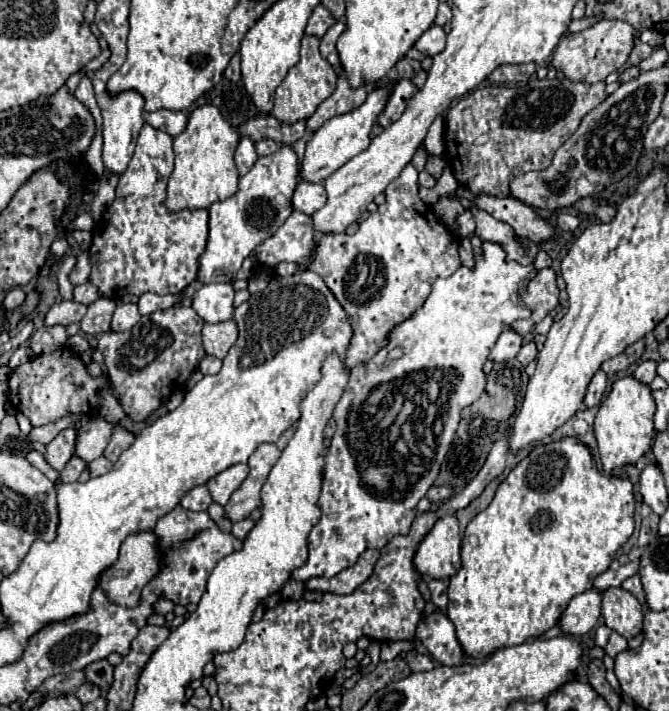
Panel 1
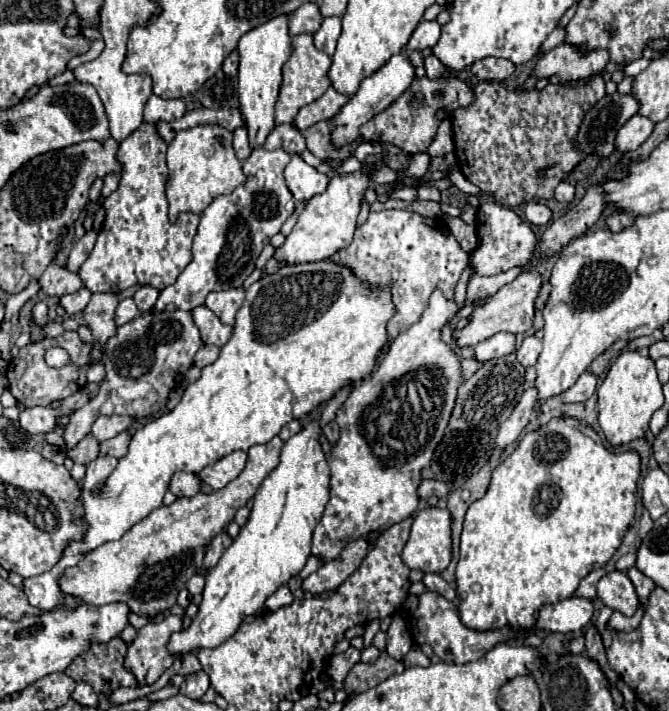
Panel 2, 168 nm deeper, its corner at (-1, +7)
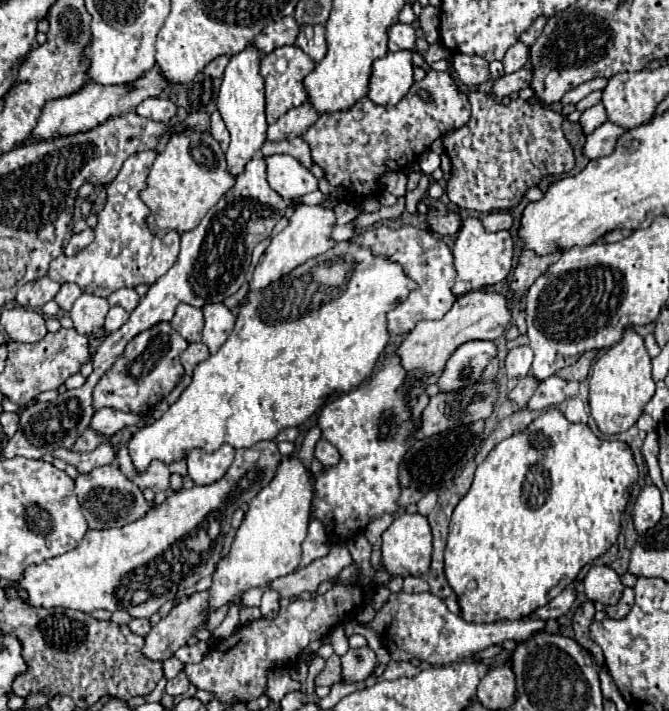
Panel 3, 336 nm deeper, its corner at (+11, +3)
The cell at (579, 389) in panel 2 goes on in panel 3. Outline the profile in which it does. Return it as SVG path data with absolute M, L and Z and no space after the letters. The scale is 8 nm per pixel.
M556 375L544 379L544 383L538 385L538 389L534 391L534 395L530 397L530 401L528 401L526 407L532 409L532 411L542 411L546 407L560 405L566 399L564 387L566 387L566 381L560 379L560 377L556 377Z

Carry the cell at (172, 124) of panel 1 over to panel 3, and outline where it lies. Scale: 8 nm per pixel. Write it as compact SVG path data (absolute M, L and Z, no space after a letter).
M150 97L146 99L144 103L140 103L136 107L136 113L142 115L142 117L148 117L152 121L158 121L158 123L166 123L170 121L174 115L176 115L178 107L168 101L168 99L160 99L160 97Z

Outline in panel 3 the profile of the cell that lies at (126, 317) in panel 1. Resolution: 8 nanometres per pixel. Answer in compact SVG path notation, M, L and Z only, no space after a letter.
M110 307L108 315L106 315L106 323L104 323L104 329L106 333L112 333L116 329L120 329L126 321L128 321L128 311L124 311L122 307Z

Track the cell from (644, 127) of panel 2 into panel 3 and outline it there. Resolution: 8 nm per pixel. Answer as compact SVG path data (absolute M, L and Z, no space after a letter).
M606 121L602 123L598 129L594 129L588 137L586 137L586 143L584 143L584 157L586 159L600 159L600 157L606 157L614 151L614 145L616 145L616 139L624 133L624 129L620 129L618 125Z

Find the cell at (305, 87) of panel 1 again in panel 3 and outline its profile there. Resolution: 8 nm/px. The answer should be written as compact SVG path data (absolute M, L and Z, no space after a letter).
M290 45L290 47L280 47L274 49L272 53L268 53L266 57L262 57L260 61L260 75L264 77L264 89L266 89L266 119L268 123L274 123L276 119L280 119L286 111L290 111L292 107L302 105L308 97L304 91L304 77L314 69L314 61L300 51L298 47Z

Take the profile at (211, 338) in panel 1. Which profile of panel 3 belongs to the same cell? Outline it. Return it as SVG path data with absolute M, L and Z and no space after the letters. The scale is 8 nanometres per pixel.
M180 303L176 307L176 315L172 317L170 325L188 341L188 343L196 343L202 339L202 329L204 329L204 317L202 317L202 309L196 309L192 305Z

